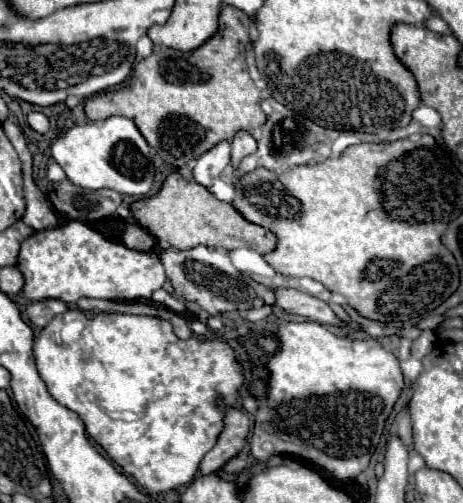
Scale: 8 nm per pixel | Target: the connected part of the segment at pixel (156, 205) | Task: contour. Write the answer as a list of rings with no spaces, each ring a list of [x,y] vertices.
[[[178,172],[166,176],[156,196],[132,202],[130,210],[140,226],[146,228],[161,247],[188,250],[204,244],[210,248],[234,250],[246,246],[258,254],[268,254],[276,248],[276,236],[270,230],[248,224],[248,220],[244,220],[240,212],[232,208],[232,204],[216,200],[204,186],[184,180]]]

